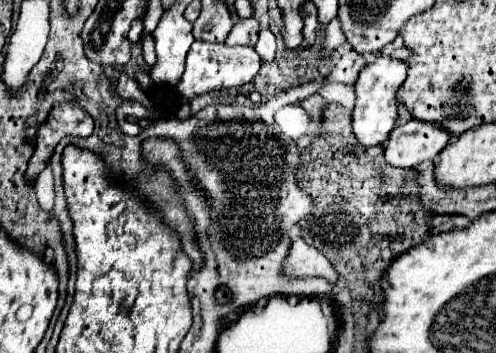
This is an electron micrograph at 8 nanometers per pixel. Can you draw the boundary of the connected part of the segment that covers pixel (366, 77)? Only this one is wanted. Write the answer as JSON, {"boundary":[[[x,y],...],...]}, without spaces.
{"boundary":[[[379,55],[371,65],[363,67],[355,83],[357,101],[353,107],[353,133],[365,147],[383,145],[397,121],[397,91],[407,77],[407,63],[389,55]]]}

